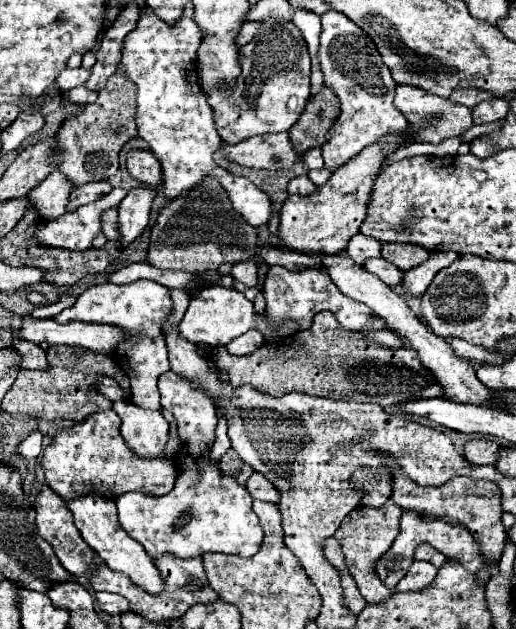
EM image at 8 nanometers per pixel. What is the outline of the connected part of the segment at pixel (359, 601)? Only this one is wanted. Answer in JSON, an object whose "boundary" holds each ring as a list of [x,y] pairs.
{"boundary":[[[342,574],[342,588],[344,588],[344,600],[346,600],[346,606],[352,610],[352,612],[362,612],[364,606],[366,606],[366,600],[362,598],[362,594],[358,592],[356,588],[356,582],[350,574]]]}

